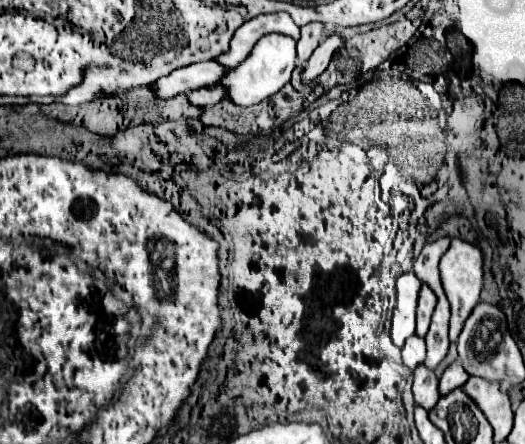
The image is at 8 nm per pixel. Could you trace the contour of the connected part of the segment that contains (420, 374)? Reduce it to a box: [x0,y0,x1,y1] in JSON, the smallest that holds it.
[414,366,440,410]

